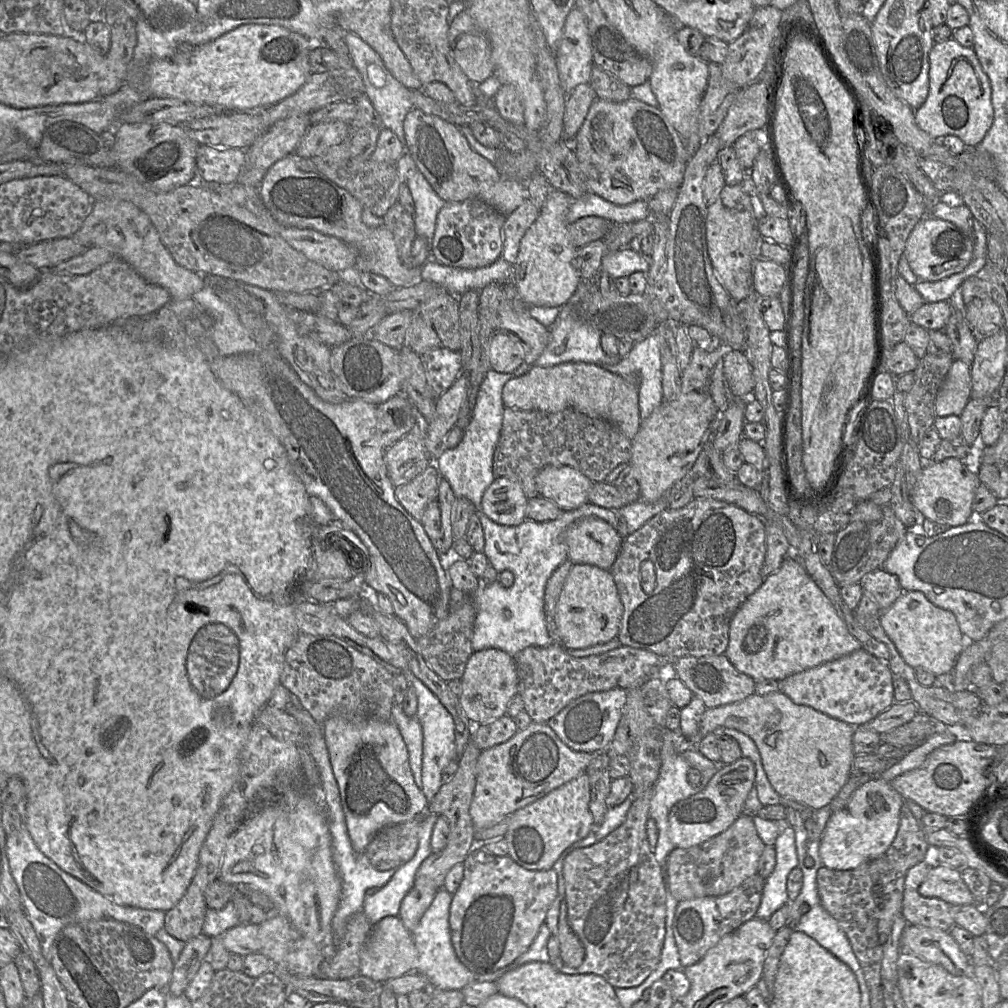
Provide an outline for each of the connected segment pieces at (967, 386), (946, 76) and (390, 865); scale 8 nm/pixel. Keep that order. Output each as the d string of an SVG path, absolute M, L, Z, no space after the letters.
M954 360L935 400L938 417L961 416L971 399L971 366L962 360Z
M950 38L934 44L929 53L929 93L926 101L914 111L915 122L932 138L942 140L953 135L960 138L969 149L976 148L993 123L992 89L990 81L973 50Z
M422 818L389 825L380 830L365 850L370 864L378 871L399 869L415 855Z

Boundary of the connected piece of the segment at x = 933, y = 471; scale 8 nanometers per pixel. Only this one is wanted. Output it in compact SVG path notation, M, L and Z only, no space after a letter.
M951 457L923 467L919 481L911 491L910 500L923 517L950 527L961 526L971 520L972 504L979 484L978 476L968 470L964 460Z

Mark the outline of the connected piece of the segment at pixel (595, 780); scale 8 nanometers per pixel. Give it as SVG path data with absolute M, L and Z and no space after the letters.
M608 749L592 754L595 754L595 757L586 769L591 789L590 811L593 815L594 825L600 826L609 810L606 798L610 793L612 782L609 776L610 758Z

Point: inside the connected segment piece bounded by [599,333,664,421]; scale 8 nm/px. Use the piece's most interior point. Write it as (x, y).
(644, 359)

